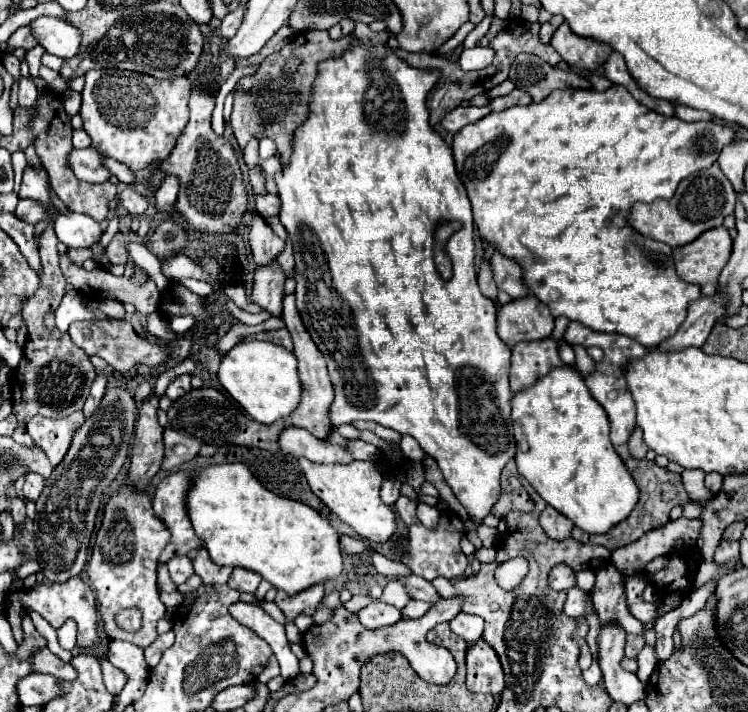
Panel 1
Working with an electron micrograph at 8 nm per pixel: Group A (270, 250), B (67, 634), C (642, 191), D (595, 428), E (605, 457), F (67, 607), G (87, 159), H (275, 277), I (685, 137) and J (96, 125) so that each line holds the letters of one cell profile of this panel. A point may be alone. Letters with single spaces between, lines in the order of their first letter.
A
B
C I
D E
F
G
H
J

